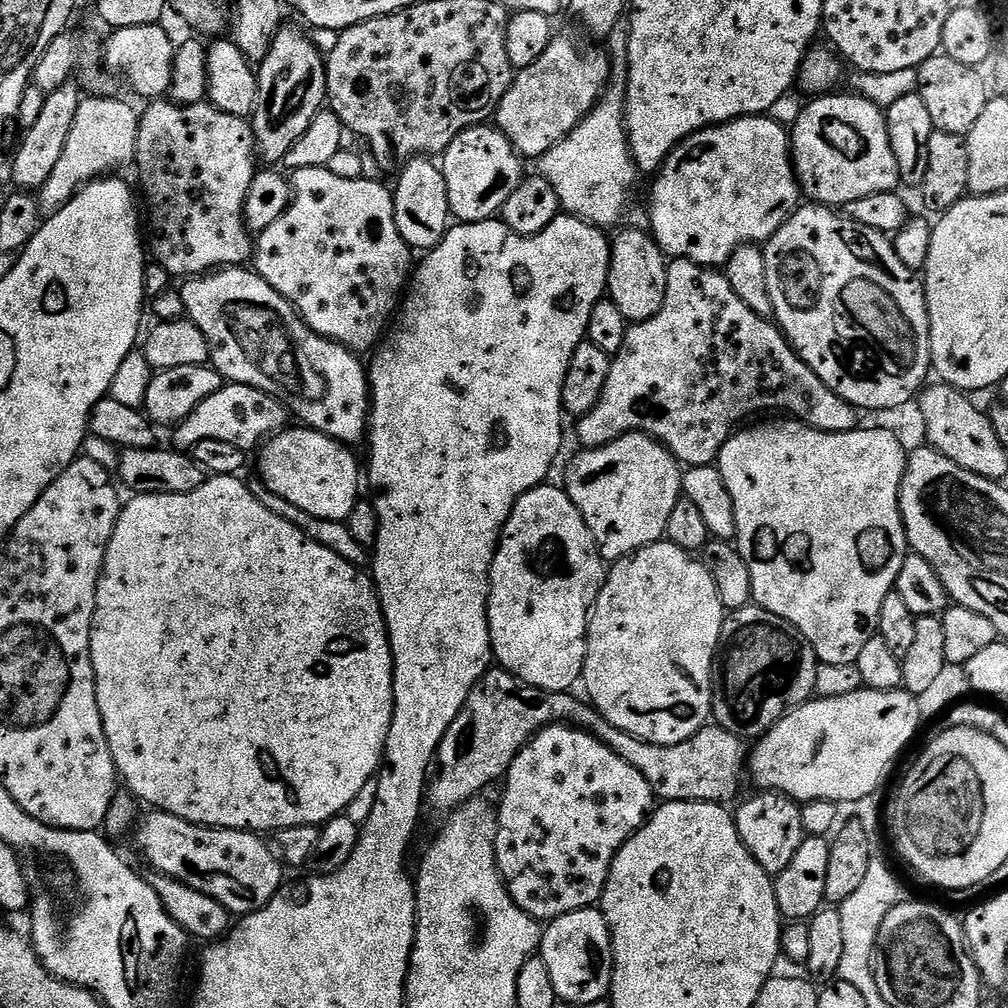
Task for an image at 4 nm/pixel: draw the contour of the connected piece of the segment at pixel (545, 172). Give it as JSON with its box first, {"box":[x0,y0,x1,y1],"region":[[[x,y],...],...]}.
{"box":[538,96,638,230],"region":[[[606,96],[580,124],[570,130],[568,136],[559,140],[538,161],[539,175],[544,176],[550,186],[554,186],[561,209],[567,215],[595,224],[601,230],[608,230],[611,224],[621,223],[620,215],[628,204],[632,183],[638,177],[632,152],[628,149],[621,101],[617,97],[615,100],[612,96]]]}

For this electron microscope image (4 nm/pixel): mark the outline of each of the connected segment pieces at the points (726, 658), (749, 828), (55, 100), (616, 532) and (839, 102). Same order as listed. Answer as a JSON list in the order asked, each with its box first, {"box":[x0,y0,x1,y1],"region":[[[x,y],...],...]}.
[{"box":[712,606,816,738],"region":[[[759,606],[729,611],[724,617],[716,658],[712,662],[712,716],[719,727],[741,738],[759,738],[784,715],[813,699],[816,687],[816,651],[790,622]]]},{"box":[735,790,806,878],"region":[[[760,790],[755,794],[757,796],[742,801],[740,809],[735,809],[738,838],[742,838],[754,862],[758,862],[762,870],[766,870],[769,876],[775,878],[782,870],[786,870],[786,866],[790,866],[794,854],[798,854],[798,846],[802,846],[806,838],[800,814],[801,805],[780,792]]]},{"box":[11,82,82,194],"region":[[[75,82],[58,86],[58,90],[47,93],[42,106],[42,115],[34,122],[34,126],[23,129],[18,143],[11,153],[12,180],[17,189],[29,194],[35,193],[50,178],[54,166],[58,166],[58,158],[66,146],[66,138],[70,136],[70,126],[74,124],[74,114],[82,99],[80,88]]]},{"box":[562,432,684,562],"region":[[[628,432],[600,448],[580,450],[569,462],[562,484],[574,506],[578,506],[600,557],[605,562],[615,562],[647,544],[659,544],[665,539],[666,522],[670,522],[671,511],[682,499],[684,478],[676,457],[659,440],[645,432]]]},{"box":[790,94,902,206],"region":[[[855,94],[847,95],[817,95],[812,98],[817,100],[809,99],[802,114],[790,128],[790,159],[794,175],[803,195],[821,206],[847,206],[850,202],[858,202],[858,198],[866,198],[866,194],[895,192],[902,183],[901,174],[894,162],[893,151],[890,150],[884,112],[877,104],[866,98]]]}]

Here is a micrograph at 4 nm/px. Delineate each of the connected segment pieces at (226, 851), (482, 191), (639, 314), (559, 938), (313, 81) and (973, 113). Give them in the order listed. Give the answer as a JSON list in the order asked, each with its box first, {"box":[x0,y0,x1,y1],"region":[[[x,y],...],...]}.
[{"box":[134,810,285,914],"region":[[[159,810],[147,814],[139,817],[134,828],[136,848],[156,867],[159,875],[174,878],[214,898],[233,914],[257,912],[280,891],[285,869],[257,833],[240,832],[236,828],[207,828],[205,824],[191,824]]]},{"box":[442,122,526,224],"region":[[[481,122],[475,128],[462,130],[450,142],[450,146],[442,153],[442,171],[446,182],[446,198],[449,213],[461,224],[473,224],[479,220],[493,219],[499,213],[501,206],[510,198],[510,190],[518,186],[518,182],[526,175],[525,161],[512,148],[512,143],[500,133],[500,129]]]},{"box":[607,227,668,322],"region":[[[621,227],[615,237],[610,240],[612,253],[610,254],[610,266],[608,267],[607,299],[622,310],[625,320],[639,322],[648,319],[660,306],[664,299],[664,286],[668,264],[665,253],[659,244],[647,231],[640,228]]]},{"box":[538,907,612,1006],"region":[[[599,907],[574,910],[547,921],[540,937],[538,958],[546,962],[557,1001],[591,1006],[609,995],[612,987],[612,935]]]},{"box":[250,26,327,166],"region":[[[281,26],[256,73],[256,101],[250,123],[259,159],[268,166],[279,165],[290,146],[298,142],[325,107],[327,99],[325,57],[298,29]]]},{"box":[916,54,990,136],"region":[[[937,54],[926,58],[916,69],[916,86],[922,103],[930,114],[933,129],[964,136],[978,120],[978,114],[988,105],[990,97],[983,90],[977,69],[962,66],[954,58]]]}]

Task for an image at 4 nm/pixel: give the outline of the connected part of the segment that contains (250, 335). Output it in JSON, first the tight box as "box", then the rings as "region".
{"box":[178,266,370,446],"region":[[[248,266],[217,268],[211,274],[185,279],[178,294],[184,303],[187,319],[193,320],[206,334],[210,363],[225,381],[245,384],[279,398],[289,413],[296,416],[301,425],[313,428],[315,432],[326,434],[345,446],[356,446],[363,441],[368,426],[370,411],[370,389],[365,365],[360,365],[361,357],[338,342],[318,335],[296,313],[296,307],[270,282],[266,282]]]}

